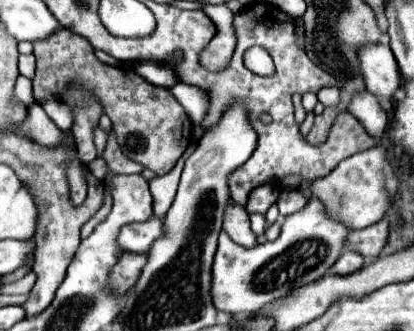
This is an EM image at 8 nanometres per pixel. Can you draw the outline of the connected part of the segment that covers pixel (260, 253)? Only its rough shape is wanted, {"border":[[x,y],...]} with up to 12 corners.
{"border":[[317,197],[253,249],[221,231],[215,309],[251,315],[323,277],[349,227]]}

